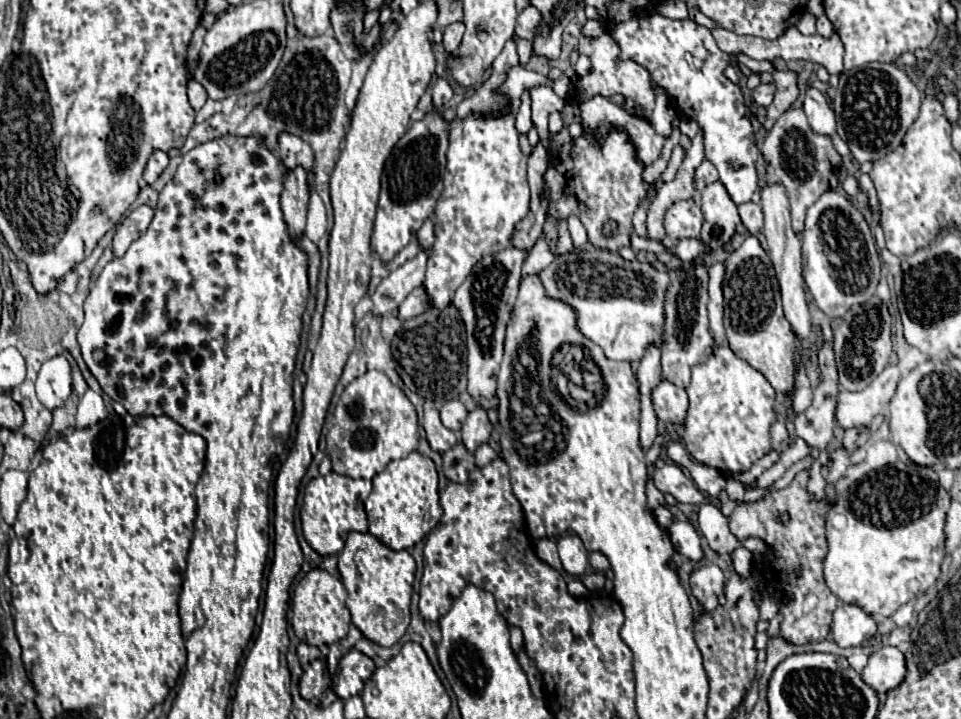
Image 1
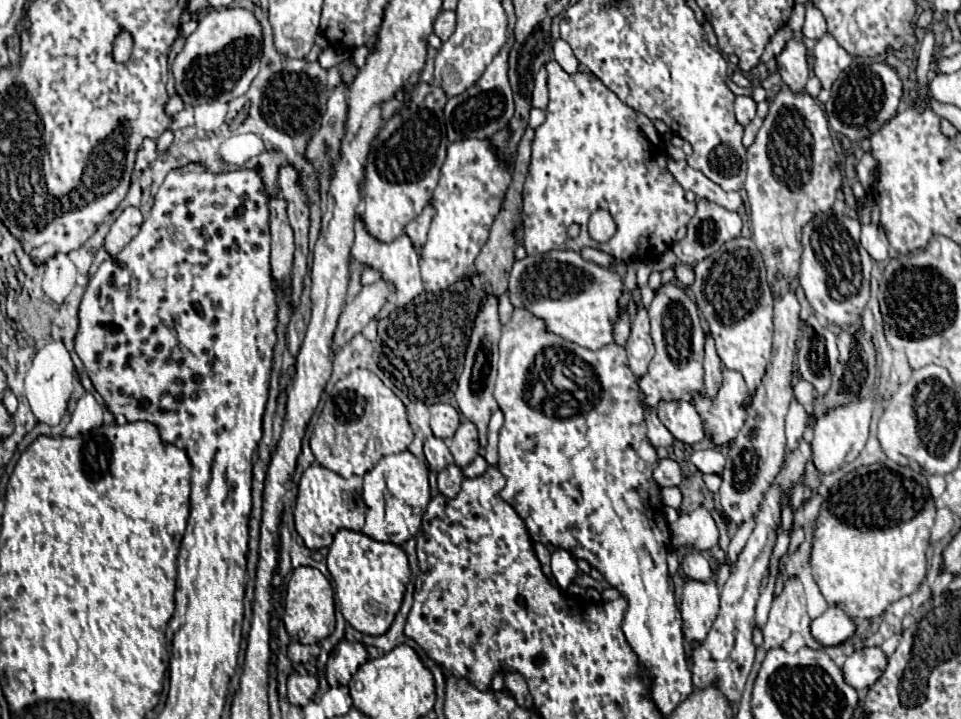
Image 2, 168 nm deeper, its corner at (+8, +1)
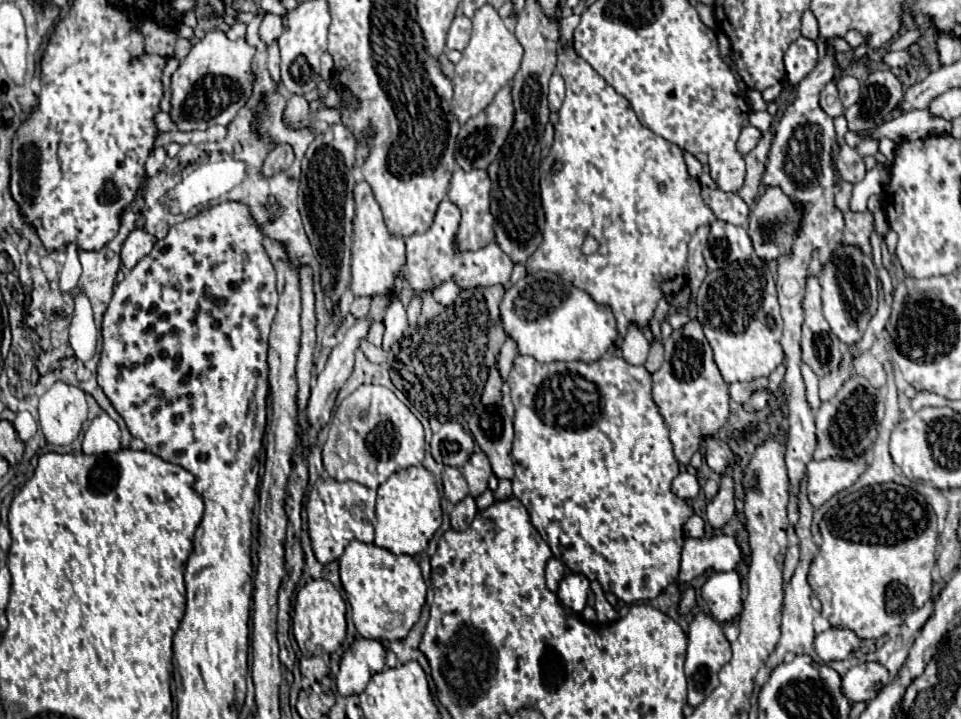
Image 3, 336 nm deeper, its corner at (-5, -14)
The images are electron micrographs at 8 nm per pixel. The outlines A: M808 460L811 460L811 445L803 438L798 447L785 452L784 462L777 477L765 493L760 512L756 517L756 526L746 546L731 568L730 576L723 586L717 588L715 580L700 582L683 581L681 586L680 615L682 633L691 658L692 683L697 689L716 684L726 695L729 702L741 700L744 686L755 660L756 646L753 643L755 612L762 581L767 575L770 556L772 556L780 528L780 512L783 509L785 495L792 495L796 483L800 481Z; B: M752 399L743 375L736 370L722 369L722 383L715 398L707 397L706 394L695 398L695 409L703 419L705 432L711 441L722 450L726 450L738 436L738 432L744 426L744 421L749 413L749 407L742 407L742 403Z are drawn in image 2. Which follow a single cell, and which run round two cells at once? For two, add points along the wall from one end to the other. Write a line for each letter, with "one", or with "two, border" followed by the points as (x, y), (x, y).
A: two, border (720, 589), (718, 591), (717, 615), (710, 625), (705, 638), (689, 649)
B: one

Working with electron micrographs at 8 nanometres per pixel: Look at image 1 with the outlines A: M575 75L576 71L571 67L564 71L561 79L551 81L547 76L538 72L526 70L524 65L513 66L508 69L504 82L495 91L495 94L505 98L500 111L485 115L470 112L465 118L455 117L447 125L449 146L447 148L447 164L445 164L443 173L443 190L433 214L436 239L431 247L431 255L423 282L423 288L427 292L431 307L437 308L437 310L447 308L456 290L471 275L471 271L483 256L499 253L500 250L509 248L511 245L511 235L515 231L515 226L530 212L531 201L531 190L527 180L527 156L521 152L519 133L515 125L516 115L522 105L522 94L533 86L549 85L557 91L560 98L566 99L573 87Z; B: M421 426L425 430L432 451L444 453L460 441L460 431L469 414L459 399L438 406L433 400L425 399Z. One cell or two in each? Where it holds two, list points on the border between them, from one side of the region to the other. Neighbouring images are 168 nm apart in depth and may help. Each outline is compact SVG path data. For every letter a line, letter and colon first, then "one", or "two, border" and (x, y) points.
A: one
B: two, border (438, 406), (441, 421), (458, 434)

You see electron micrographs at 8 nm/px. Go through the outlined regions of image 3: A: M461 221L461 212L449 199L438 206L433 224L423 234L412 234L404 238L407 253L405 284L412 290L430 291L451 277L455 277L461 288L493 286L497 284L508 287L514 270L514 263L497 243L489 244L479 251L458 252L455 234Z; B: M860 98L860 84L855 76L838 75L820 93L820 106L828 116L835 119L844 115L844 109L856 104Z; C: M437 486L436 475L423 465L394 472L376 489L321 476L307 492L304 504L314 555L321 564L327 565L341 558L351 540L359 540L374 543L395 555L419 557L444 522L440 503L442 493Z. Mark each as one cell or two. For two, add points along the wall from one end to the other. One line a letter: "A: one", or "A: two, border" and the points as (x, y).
A: one
B: two, border (835, 80), (838, 99), (844, 108)
C: two, border (376, 489), (375, 516), (374, 542)

